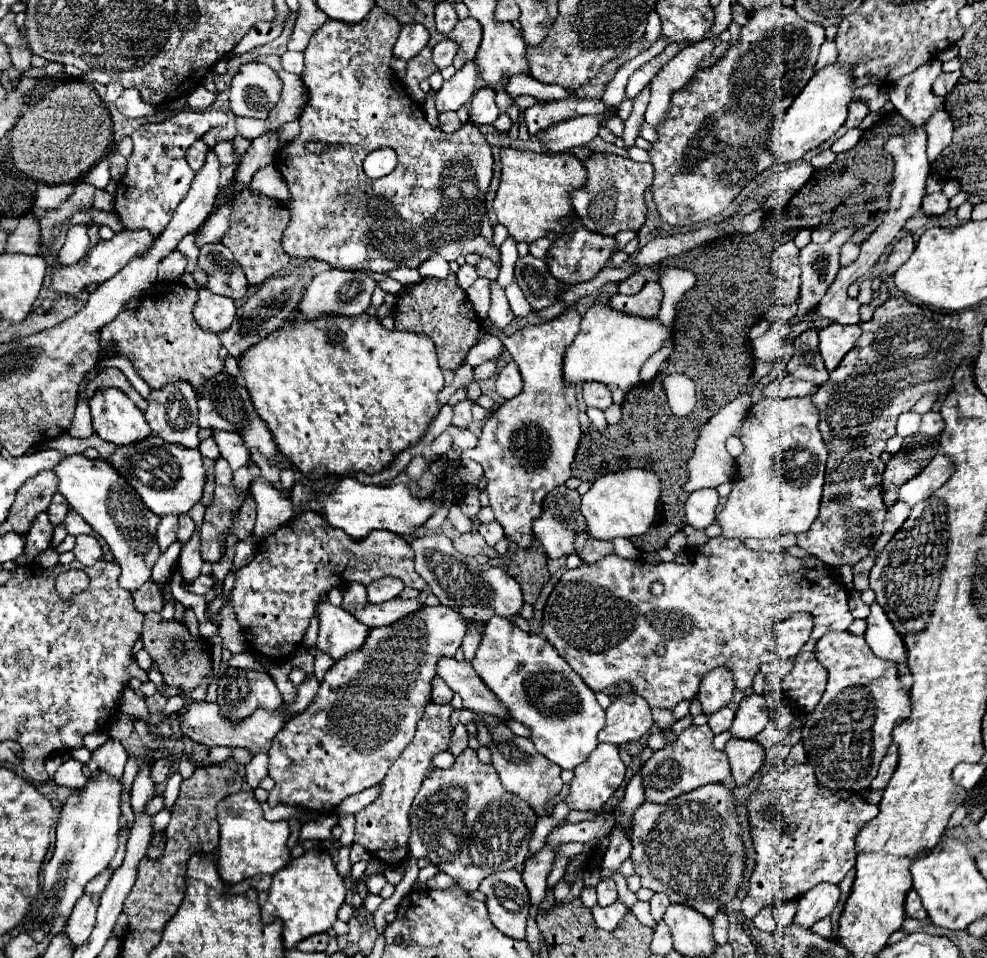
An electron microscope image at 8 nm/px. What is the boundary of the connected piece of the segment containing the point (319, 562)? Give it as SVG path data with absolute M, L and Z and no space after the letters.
M308 510L258 544L254 560L242 572L236 572L230 604L248 648L266 658L284 660L300 648L314 616L314 604L330 588L340 586L340 580L366 586L382 576L400 578L420 592L426 588L426 582L414 570L414 550L402 536L378 530L366 540L352 540L342 530L326 526L320 514Z

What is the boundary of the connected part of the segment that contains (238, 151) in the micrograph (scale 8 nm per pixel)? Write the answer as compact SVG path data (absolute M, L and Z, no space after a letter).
M238 135L234 138L234 140L232 140L232 143L234 144L235 147L236 160L234 164L236 165L237 170L244 154L246 153L246 150L250 145L250 141Z

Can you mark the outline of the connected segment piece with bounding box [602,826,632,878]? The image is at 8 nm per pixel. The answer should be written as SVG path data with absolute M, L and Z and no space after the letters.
M618 826L612 828L608 838L610 838L610 846L608 846L608 850L604 854L604 860L602 860L602 874L604 874L604 878L610 878L612 872L620 868L622 860L626 860L630 856L630 850L632 850L630 838Z

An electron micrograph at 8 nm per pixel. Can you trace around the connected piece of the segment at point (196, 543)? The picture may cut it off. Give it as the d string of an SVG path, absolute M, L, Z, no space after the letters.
M196 530L192 538L184 544L176 570L182 574L182 584L192 584L200 576L202 568L202 556L200 556L200 532Z

